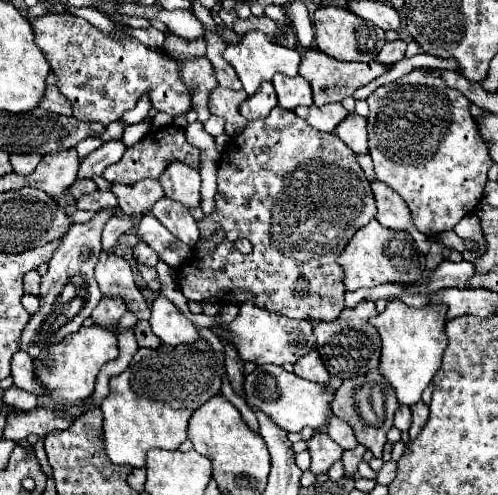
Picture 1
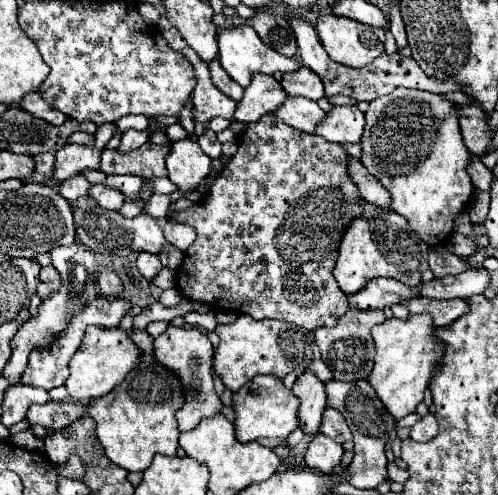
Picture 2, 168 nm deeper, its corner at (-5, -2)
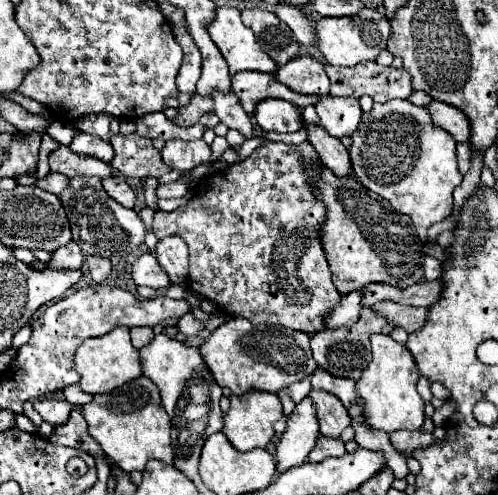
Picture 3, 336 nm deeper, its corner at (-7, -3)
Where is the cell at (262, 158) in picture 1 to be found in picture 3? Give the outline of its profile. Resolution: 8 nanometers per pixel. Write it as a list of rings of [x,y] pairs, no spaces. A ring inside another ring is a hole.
[[[266,141],[262,147],[258,147],[250,157],[246,157],[244,161],[236,163],[236,165],[228,165],[222,171],[210,173],[206,175],[198,187],[194,197],[184,205],[178,207],[176,211],[156,211],[154,215],[154,223],[152,223],[152,231],[158,239],[164,237],[172,237],[172,235],[180,235],[190,251],[190,273],[188,273],[188,287],[192,291],[196,291],[198,295],[202,295],[204,299],[210,299],[214,305],[218,305],[218,309],[222,309],[224,313],[232,315],[232,317],[244,317],[252,323],[266,323],[266,325],[282,325],[282,327],[290,327],[296,331],[304,331],[304,333],[316,333],[322,331],[322,315],[328,313],[330,309],[334,309],[340,303],[340,293],[336,291],[332,279],[330,279],[330,267],[326,261],[326,255],[322,251],[322,243],[320,243],[320,225],[324,221],[324,211],[326,207],[316,199],[316,195],[312,193],[312,187],[308,183],[308,175],[306,169],[300,165],[300,159],[318,159],[316,151],[312,149],[312,145],[302,143],[302,145],[286,145],[286,143],[270,143]]]

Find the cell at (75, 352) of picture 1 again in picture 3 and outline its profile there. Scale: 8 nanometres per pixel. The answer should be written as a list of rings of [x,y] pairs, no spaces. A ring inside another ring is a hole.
[[[116,327],[108,335],[86,339],[78,347],[74,361],[76,361],[76,371],[82,375],[82,379],[80,379],[82,389],[92,395],[112,391],[124,383],[130,383],[130,379],[138,379],[142,375],[138,349],[134,349],[130,343],[128,327]]]

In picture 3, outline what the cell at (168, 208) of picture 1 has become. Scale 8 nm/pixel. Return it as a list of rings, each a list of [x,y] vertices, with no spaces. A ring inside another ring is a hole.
[[[180,237],[160,239],[156,259],[170,277],[170,285],[186,285],[188,281],[188,247]]]

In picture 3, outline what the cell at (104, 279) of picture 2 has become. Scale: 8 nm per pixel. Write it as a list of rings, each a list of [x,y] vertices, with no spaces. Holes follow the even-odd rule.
[[[86,255],[86,265],[90,269],[90,275],[96,283],[102,283],[110,275],[110,261],[100,259],[96,255]]]

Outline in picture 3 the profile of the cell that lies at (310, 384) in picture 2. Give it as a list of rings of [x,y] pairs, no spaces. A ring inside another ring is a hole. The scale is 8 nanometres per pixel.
[[[306,397],[296,405],[292,415],[286,419],[286,429],[280,435],[280,443],[276,443],[278,473],[304,465],[308,461],[308,453],[312,451],[318,435],[320,433],[316,423],[316,409]]]

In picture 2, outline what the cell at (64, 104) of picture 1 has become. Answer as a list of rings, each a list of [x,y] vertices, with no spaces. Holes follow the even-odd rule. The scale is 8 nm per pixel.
[[[30,92],[30,94],[26,94],[26,98],[24,98],[24,102],[22,102],[22,110],[26,110],[26,112],[30,112],[32,116],[42,118],[42,120],[46,120],[46,122],[50,122],[50,124],[64,124],[64,122],[68,120],[68,116],[62,114],[60,110],[54,110],[54,106],[50,106],[50,104],[42,98],[40,92]]]

